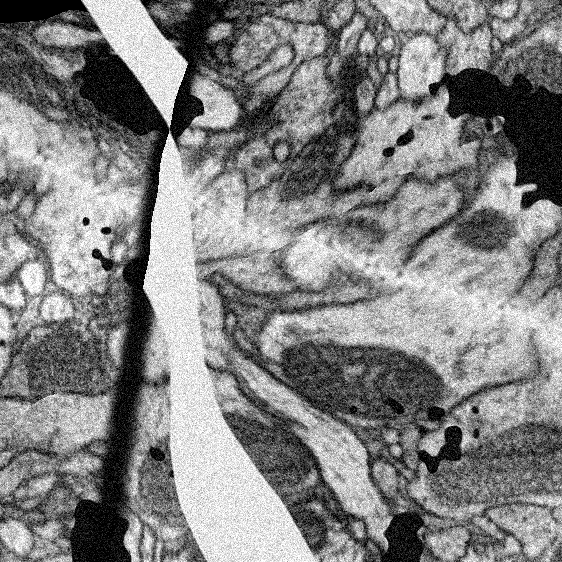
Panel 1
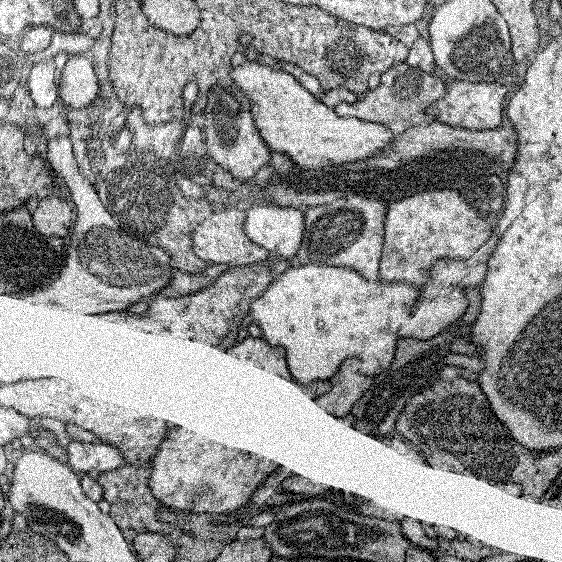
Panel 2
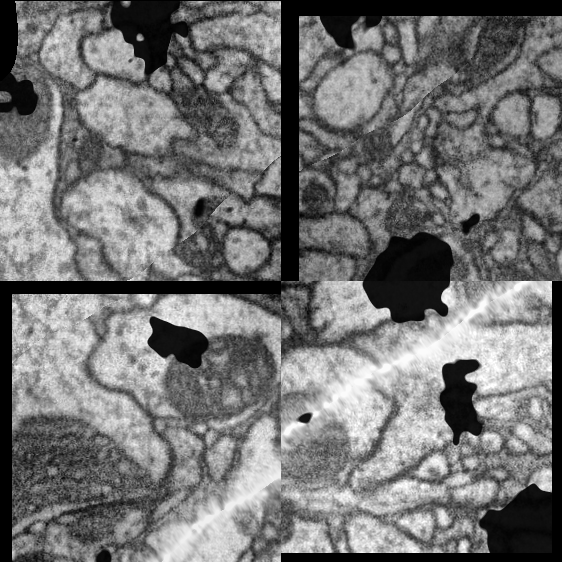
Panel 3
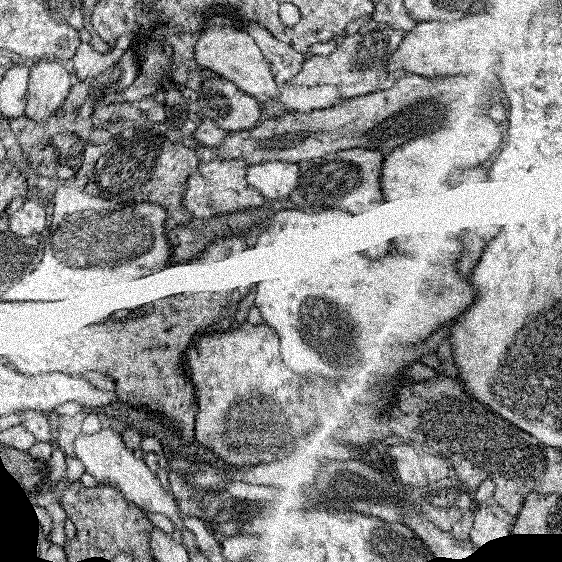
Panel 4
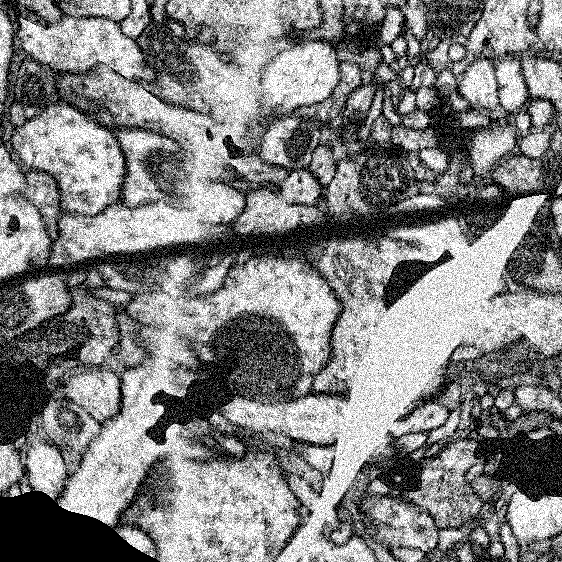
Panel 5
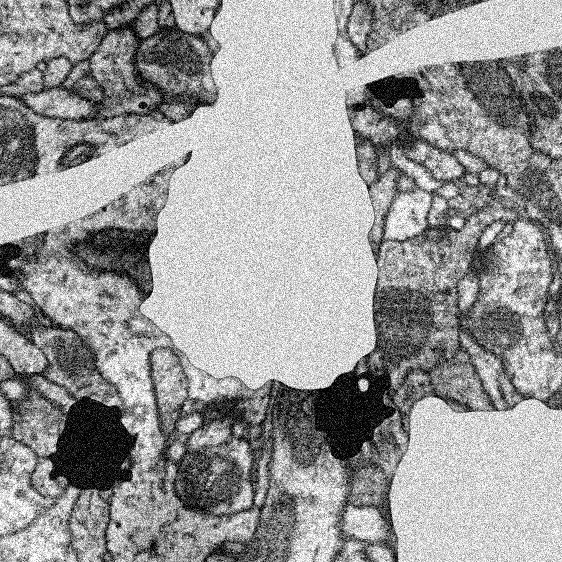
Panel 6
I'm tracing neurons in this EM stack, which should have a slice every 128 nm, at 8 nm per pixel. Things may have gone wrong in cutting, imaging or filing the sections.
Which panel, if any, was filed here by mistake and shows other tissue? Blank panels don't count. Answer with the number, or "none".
6

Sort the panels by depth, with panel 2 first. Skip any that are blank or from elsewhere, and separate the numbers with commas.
2, 4, 5, 3, 1

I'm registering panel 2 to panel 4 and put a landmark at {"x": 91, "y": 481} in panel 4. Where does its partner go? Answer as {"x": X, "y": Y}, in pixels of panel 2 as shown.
{"x": 37, "y": 522}

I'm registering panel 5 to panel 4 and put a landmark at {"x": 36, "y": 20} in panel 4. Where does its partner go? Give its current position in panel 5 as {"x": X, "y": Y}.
{"x": 484, "y": 21}

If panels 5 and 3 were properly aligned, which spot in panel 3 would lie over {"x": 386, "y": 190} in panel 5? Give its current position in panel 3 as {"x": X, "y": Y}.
{"x": 414, "y": 227}

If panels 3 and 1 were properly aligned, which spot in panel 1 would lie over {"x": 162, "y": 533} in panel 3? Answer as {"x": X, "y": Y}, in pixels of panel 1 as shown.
{"x": 452, "y": 523}

